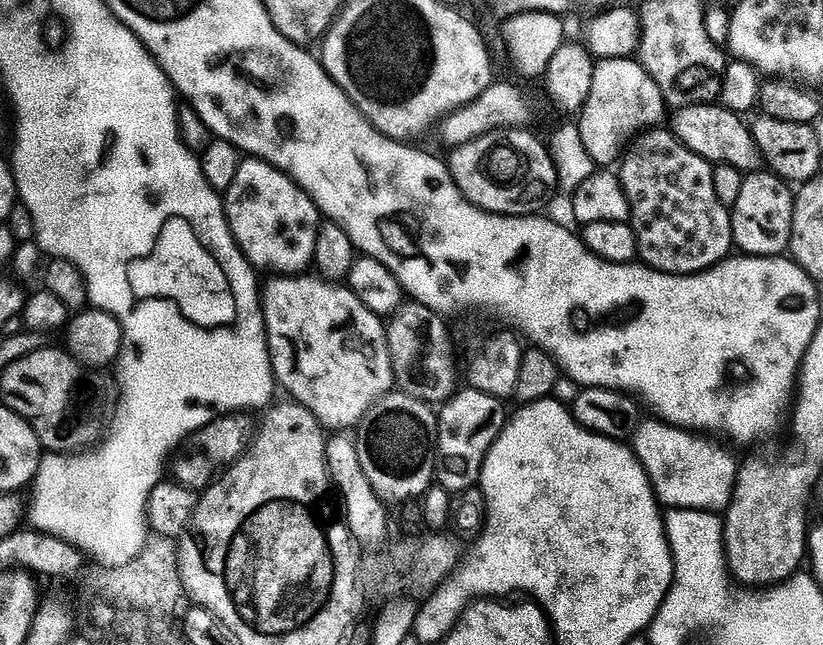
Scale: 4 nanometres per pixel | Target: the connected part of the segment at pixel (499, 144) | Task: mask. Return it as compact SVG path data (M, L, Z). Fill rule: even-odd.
M498 128L495 132L487 132L468 144L461 144L455 149L452 160L447 161L458 190L472 205L482 212L493 212L499 216L534 216L545 211L544 207L558 192L559 176L555 162L552 161L545 141L531 136L524 128Z

